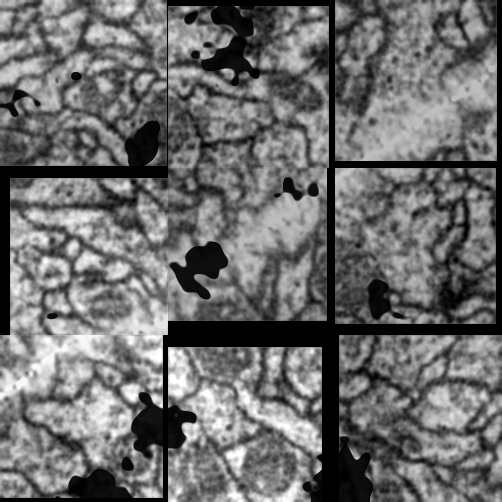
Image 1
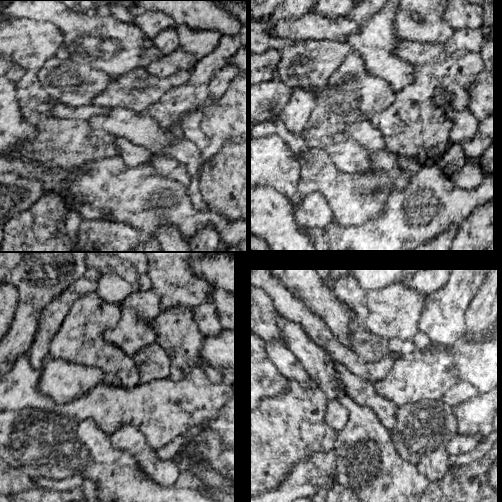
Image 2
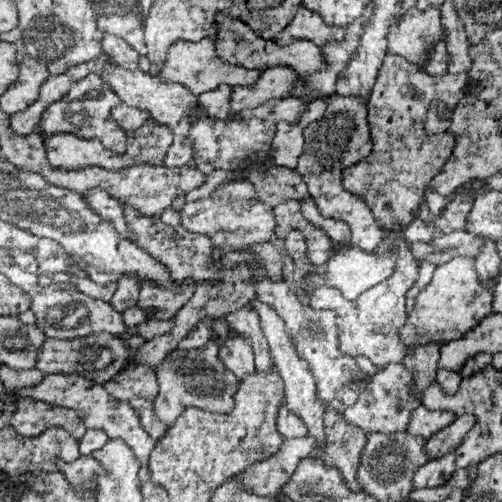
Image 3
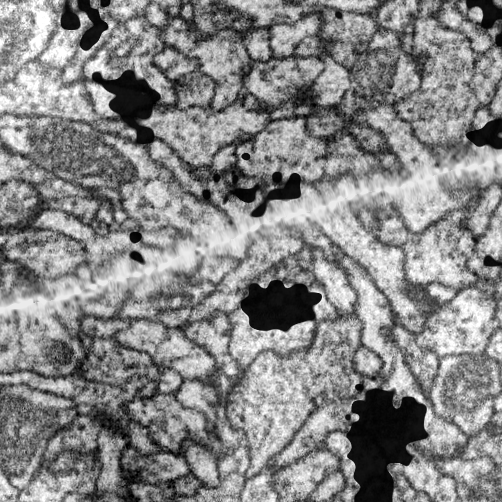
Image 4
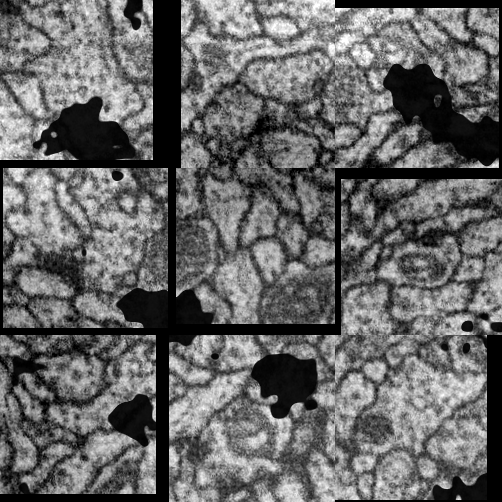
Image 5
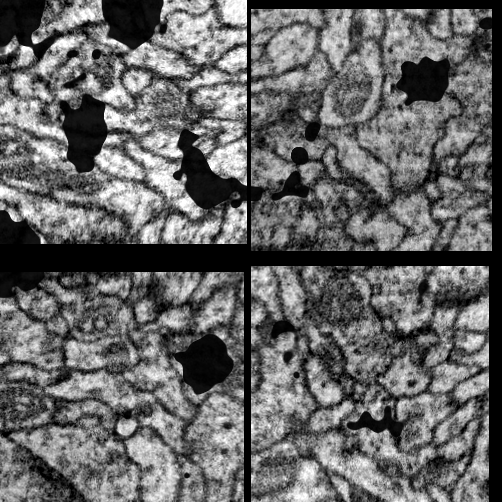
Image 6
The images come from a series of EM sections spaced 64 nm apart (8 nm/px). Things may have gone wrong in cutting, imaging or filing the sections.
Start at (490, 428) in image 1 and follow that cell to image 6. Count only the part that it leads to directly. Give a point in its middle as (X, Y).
(454, 450)

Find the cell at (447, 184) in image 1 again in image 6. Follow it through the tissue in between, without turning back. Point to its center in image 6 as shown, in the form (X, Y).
(455, 198)

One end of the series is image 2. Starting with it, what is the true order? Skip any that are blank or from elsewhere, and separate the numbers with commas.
2, 4, 3, 6, 5, 1

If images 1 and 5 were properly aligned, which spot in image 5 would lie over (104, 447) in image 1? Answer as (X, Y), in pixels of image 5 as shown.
(402, 421)

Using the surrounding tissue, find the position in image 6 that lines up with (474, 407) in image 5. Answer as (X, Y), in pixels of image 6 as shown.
(32, 462)

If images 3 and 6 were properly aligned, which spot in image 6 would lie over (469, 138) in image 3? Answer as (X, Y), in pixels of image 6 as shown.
(478, 95)

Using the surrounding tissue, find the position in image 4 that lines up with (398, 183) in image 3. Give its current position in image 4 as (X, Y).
(446, 111)

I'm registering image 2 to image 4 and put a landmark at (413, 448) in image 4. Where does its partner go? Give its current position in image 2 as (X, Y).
(381, 491)

